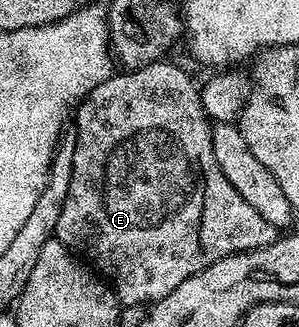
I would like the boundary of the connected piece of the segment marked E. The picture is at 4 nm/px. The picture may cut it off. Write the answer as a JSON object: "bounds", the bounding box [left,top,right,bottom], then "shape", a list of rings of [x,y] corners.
{"bounds":[55,59,279,306],"shape":[[[169,59],[153,61],[150,65],[144,65],[142,69],[136,71],[117,71],[112,77],[109,77],[105,82],[100,83],[93,91],[91,91],[75,109],[75,121],[77,117],[77,130],[75,136],[75,159],[73,160],[73,170],[71,171],[71,187],[67,187],[67,199],[63,199],[63,211],[59,211],[59,223],[57,224],[57,232],[55,237],[60,240],[67,248],[73,251],[74,254],[80,255],[98,274],[104,275],[111,282],[113,292],[117,294],[117,298],[122,306],[139,305],[142,303],[152,303],[163,299],[163,295],[171,295],[171,291],[175,287],[179,287],[179,283],[183,283],[183,279],[187,279],[191,275],[195,275],[199,271],[203,271],[211,263],[215,263],[224,257],[230,257],[236,253],[246,253],[249,249],[258,249],[264,245],[270,245],[276,241],[279,233],[274,229],[271,223],[267,223],[267,219],[263,219],[263,215],[259,215],[259,211],[255,211],[255,207],[251,207],[251,203],[247,203],[247,199],[243,199],[243,195],[239,195],[239,191],[235,191],[235,187],[231,185],[227,179],[227,175],[223,173],[219,167],[219,163],[215,159],[215,151],[213,150],[213,125],[211,118],[206,113],[205,108],[201,106],[201,91],[198,82],[193,82],[183,70],[177,65],[172,65]]]}

